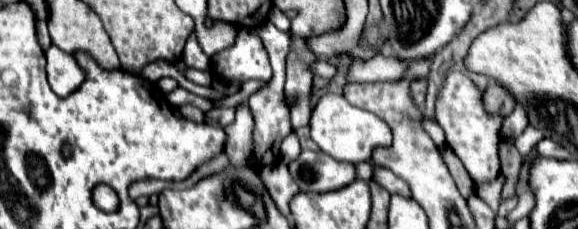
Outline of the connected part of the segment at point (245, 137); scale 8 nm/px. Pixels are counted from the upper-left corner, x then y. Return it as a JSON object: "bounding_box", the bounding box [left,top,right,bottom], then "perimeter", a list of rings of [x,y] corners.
{"bounding_box":[224,104,252,166],"perimeter":[[[240,104],[236,110],[236,120],[224,128],[226,132],[226,150],[234,166],[250,166],[252,156],[252,114],[246,104]]]}

